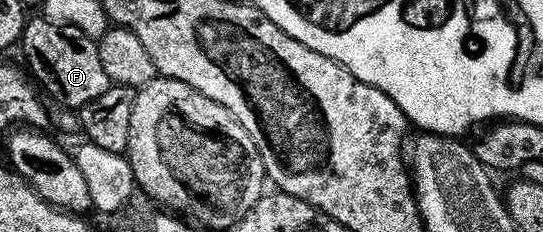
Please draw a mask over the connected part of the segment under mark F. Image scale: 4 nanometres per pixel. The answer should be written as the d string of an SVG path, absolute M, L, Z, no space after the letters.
M41 16L31 17L22 29L21 46L22 54L26 57L25 69L32 75L33 81L43 91L46 89L62 108L77 108L88 104L96 100L96 96L108 92L112 84L108 72L104 72L100 64L97 41L84 36L80 28L56 24Z

